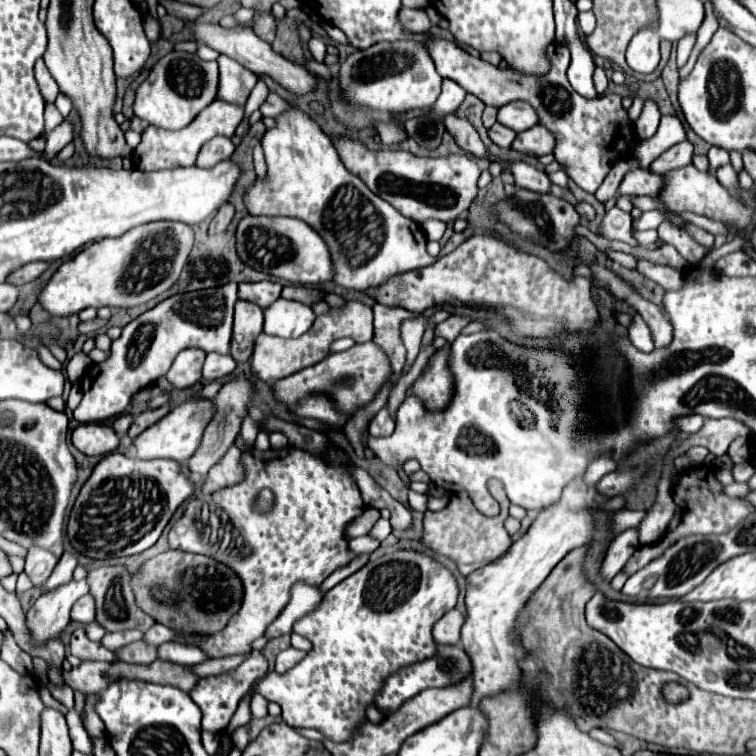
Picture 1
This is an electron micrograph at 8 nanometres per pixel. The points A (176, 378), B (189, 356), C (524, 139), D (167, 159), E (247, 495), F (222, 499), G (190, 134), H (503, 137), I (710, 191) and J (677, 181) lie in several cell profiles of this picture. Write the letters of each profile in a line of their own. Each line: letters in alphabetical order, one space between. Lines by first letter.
A B
C
D G
E F
H
I J

